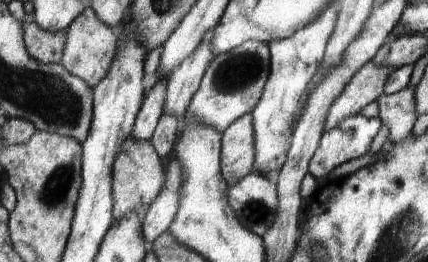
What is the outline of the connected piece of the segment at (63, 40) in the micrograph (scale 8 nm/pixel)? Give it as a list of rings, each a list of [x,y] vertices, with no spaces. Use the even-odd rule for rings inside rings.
[[[30,22],[27,25],[27,47],[32,56],[40,62],[62,63],[68,44],[68,30],[50,32],[40,28],[40,24]]]

